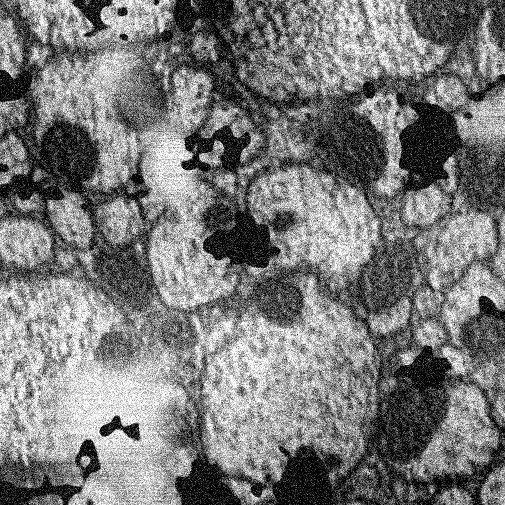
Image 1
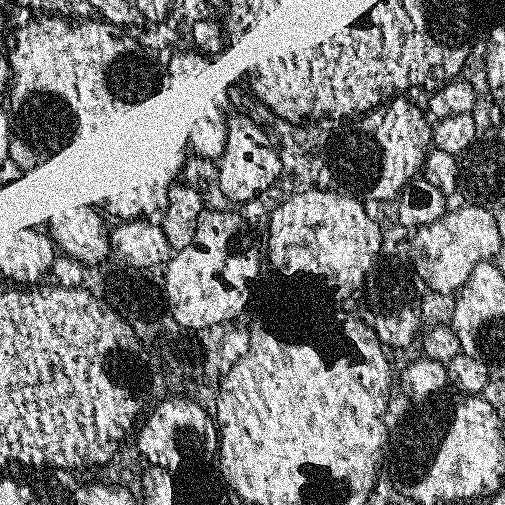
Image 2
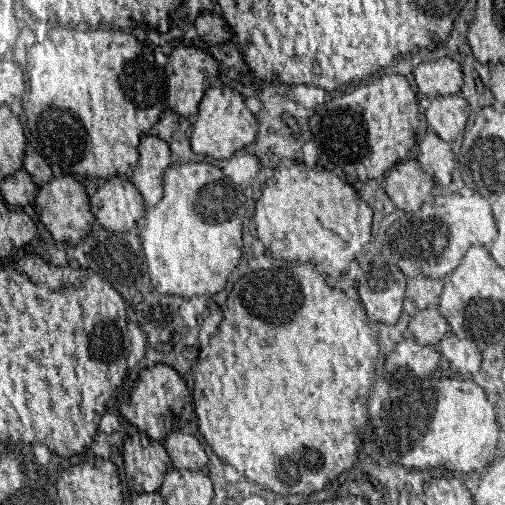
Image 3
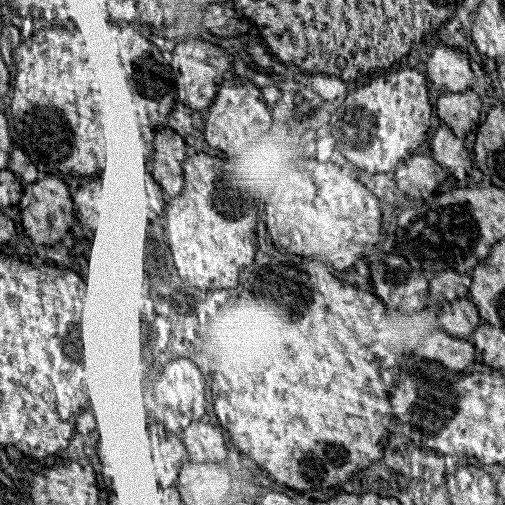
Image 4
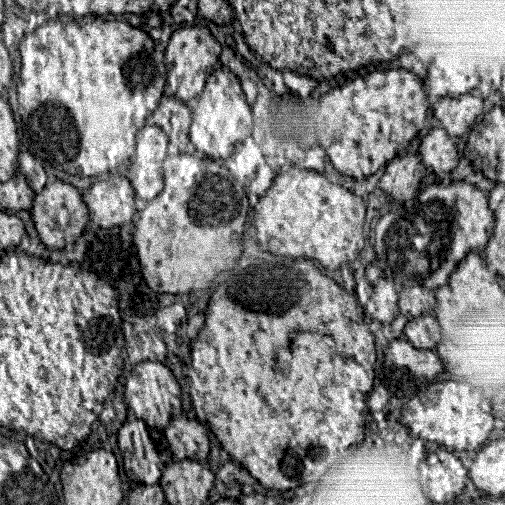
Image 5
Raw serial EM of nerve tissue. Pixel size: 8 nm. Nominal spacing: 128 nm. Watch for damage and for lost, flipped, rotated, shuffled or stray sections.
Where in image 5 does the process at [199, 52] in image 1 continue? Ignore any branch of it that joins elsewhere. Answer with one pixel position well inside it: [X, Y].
[211, 7]

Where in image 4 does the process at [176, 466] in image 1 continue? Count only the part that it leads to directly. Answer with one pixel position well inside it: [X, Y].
[204, 444]

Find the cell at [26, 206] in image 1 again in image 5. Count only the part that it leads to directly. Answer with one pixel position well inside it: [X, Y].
[15, 196]

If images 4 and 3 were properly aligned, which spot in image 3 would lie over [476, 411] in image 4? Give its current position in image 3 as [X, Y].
[449, 416]

